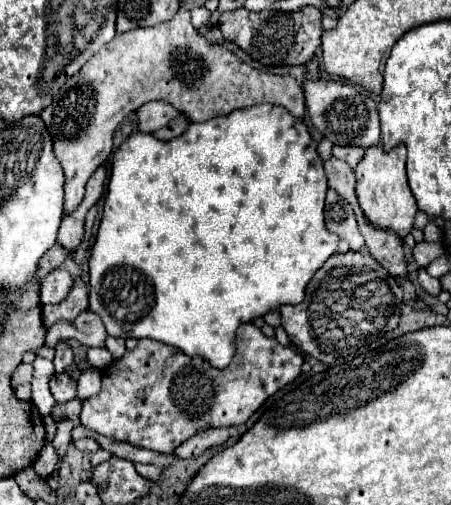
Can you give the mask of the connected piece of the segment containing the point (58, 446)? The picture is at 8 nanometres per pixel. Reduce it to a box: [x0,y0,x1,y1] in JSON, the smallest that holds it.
[52,420,73,462]

